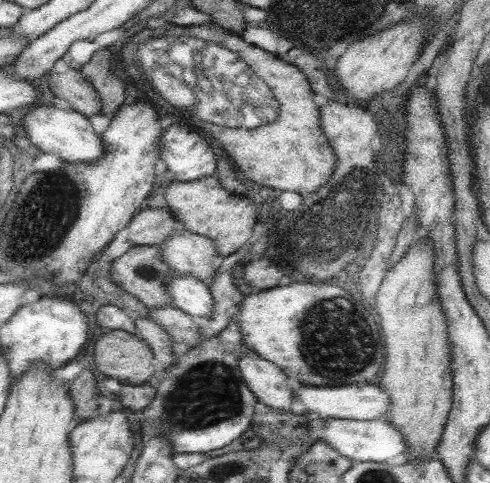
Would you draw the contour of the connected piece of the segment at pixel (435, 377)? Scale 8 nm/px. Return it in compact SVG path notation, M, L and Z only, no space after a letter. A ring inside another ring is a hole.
M412 212L401 224L401 232L388 256L389 268L374 296L375 314L385 346L385 364L378 386L389 397L384 419L404 438L408 462L427 458L436 450L451 410L453 386L447 328L432 275L432 246L420 230Z

